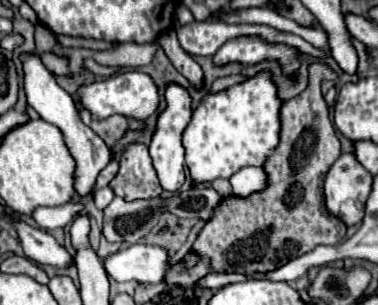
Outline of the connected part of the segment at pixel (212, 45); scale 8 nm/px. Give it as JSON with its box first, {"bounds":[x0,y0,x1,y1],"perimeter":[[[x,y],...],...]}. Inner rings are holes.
{"bounds":[176,22,326,58],"perimeter":[[[190,22],[190,24],[184,24],[180,28],[176,28],[176,34],[178,34],[178,42],[180,46],[188,52],[188,54],[198,54],[198,56],[208,56],[208,54],[214,54],[222,44],[226,44],[228,40],[234,40],[238,36],[258,36],[266,42],[276,42],[276,44],[286,44],[286,46],[292,46],[292,48],[298,48],[300,52],[306,52],[310,54],[312,58],[326,58],[326,50],[318,50],[314,48],[312,44],[308,44],[306,40],[302,40],[300,36],[296,34],[290,34],[290,32],[280,32],[276,28],[270,28],[270,26],[262,26],[262,24],[228,24],[228,22]]]}

